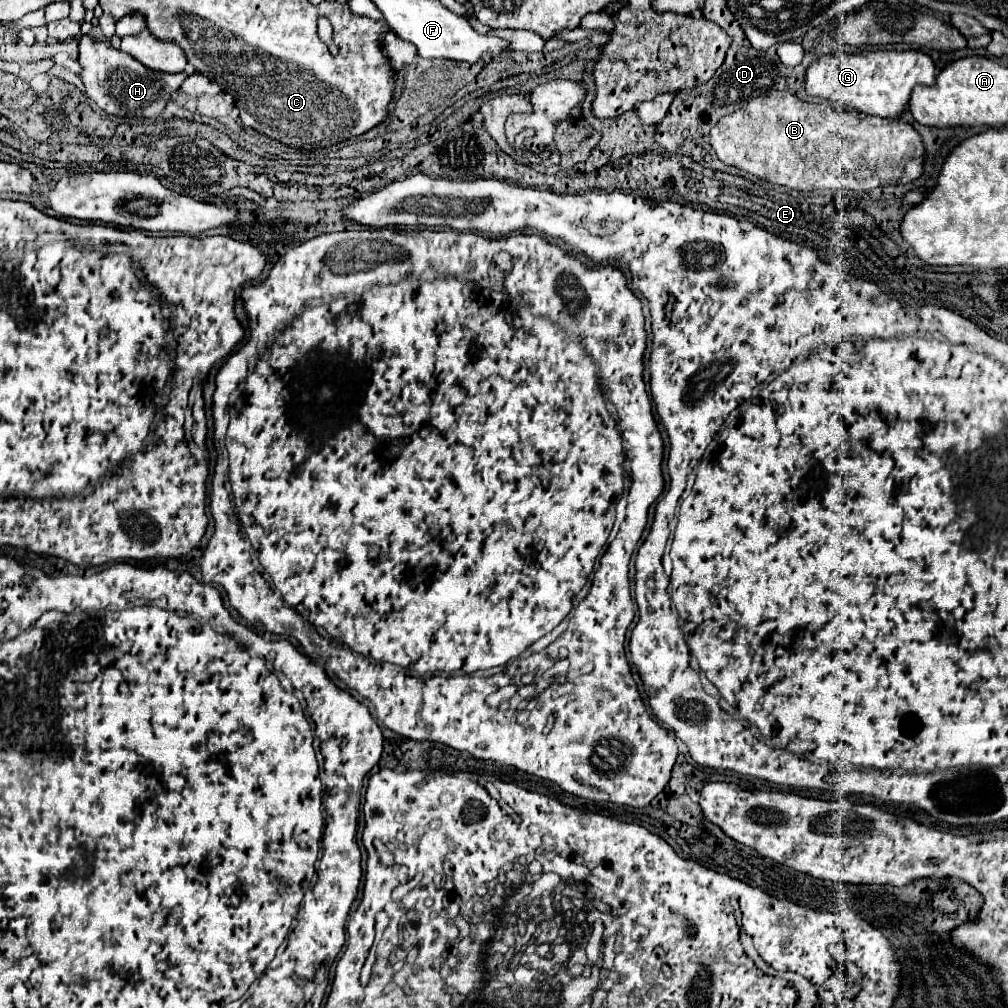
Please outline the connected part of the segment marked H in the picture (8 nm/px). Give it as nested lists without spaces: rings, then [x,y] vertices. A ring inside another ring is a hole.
[[[84,35],[80,37],[80,57],[82,65],[82,81],[86,87],[86,95],[108,115],[124,117],[124,119],[156,119],[162,115],[166,103],[170,101],[170,93],[182,85],[182,81],[188,77],[186,73],[168,75],[160,71],[152,71],[144,67],[140,61],[132,59],[132,55],[114,49],[110,45],[104,45],[100,41],[94,41],[92,37]]]

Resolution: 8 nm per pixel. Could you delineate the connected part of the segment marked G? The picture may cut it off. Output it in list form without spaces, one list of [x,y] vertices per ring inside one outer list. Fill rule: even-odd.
[[[870,51],[850,55],[822,55],[806,69],[804,89],[808,95],[842,103],[866,115],[896,119],[908,99],[914,85],[934,85],[936,81],[934,61],[920,51]]]

